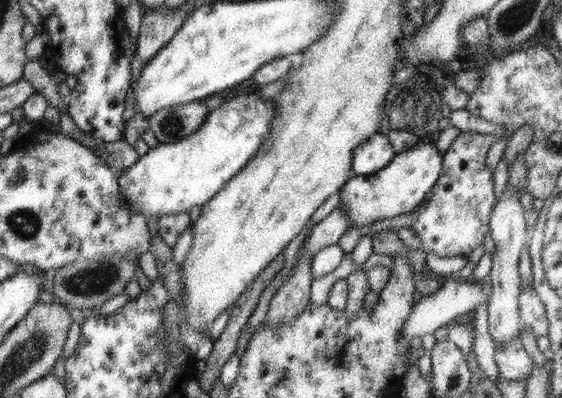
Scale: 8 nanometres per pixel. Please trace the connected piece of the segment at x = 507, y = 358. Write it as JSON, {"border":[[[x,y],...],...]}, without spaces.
{"border":[[[514,337],[496,349],[494,358],[498,366],[499,376],[508,380],[526,380],[535,367],[532,357],[522,346],[519,337]]]}

